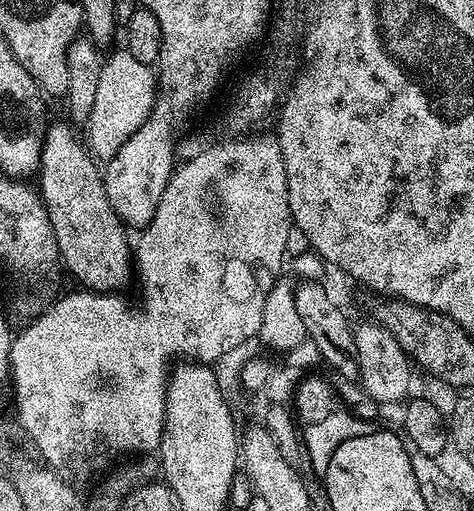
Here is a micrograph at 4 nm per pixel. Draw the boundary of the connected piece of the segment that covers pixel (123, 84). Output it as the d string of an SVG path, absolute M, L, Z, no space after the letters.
M127 48L117 49L119 50L113 50L110 53L113 54L107 56L102 64L94 106L86 124L89 152L102 163L111 160L118 149L145 123L156 102L158 90L155 70L143 65L142 61L135 60Z

